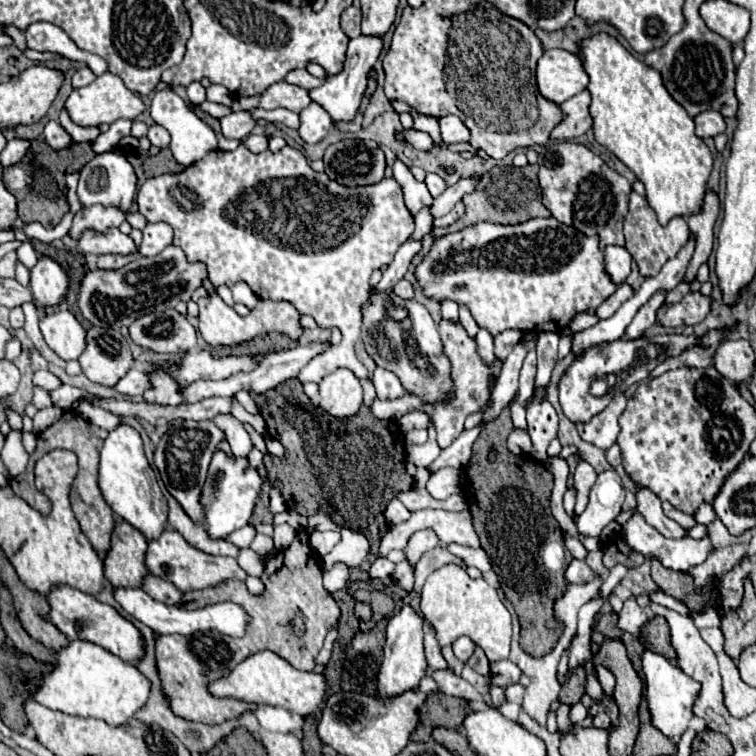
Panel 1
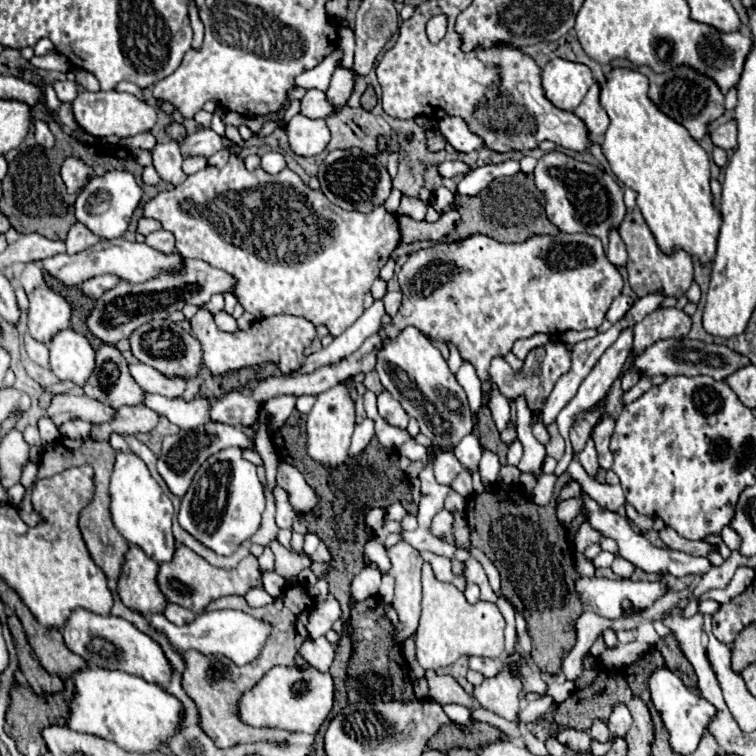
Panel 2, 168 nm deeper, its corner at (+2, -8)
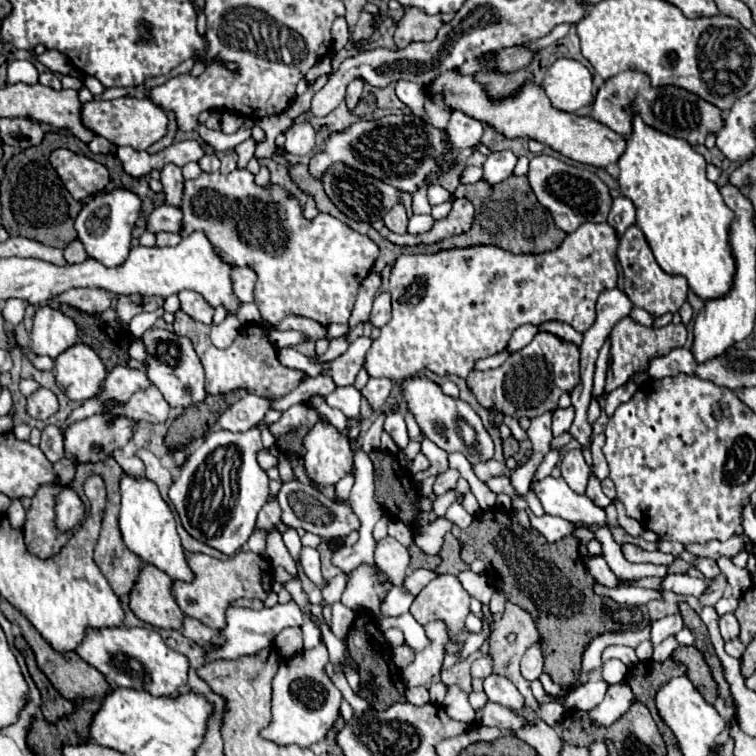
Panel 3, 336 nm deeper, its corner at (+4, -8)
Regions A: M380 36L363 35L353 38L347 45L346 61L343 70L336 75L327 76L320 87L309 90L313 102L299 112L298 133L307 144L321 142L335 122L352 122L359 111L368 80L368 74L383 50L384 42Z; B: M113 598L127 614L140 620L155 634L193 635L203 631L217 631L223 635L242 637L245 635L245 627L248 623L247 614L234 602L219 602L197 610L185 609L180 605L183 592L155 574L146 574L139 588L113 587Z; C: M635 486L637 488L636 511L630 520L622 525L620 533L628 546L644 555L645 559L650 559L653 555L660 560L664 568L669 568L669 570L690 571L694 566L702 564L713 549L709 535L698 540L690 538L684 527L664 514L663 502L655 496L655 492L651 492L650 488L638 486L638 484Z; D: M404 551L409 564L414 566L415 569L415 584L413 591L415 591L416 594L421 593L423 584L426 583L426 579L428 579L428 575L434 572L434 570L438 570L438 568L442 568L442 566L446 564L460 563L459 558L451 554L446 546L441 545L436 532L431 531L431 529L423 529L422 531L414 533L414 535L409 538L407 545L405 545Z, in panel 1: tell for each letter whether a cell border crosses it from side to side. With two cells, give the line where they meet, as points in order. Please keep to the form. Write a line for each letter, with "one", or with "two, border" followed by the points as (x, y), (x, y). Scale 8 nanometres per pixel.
A: two, border (313, 101), (317, 101), (334, 122)
B: two, border (141, 586), (147, 593), (159, 601), (179, 604)
C: two, border (636, 511), (669, 538), (686, 536)
D: two, border (440, 545), (427, 550), (414, 565)

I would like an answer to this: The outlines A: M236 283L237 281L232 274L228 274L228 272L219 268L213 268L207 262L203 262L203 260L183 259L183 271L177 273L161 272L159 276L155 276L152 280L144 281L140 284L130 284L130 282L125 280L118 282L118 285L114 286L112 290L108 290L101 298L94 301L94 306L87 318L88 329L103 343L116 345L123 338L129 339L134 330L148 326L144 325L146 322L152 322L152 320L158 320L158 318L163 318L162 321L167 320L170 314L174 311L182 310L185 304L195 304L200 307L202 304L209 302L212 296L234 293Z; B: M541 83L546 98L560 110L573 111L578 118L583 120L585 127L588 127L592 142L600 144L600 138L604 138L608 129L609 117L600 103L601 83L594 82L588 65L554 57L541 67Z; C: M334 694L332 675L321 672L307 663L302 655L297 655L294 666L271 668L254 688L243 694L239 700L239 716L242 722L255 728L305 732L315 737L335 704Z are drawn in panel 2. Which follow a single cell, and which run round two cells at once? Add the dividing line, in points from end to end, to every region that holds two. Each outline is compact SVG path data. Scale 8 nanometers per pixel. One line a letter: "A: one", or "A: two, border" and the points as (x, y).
A: one
B: two, border (593, 81), (585, 96), (573, 111)
C: one

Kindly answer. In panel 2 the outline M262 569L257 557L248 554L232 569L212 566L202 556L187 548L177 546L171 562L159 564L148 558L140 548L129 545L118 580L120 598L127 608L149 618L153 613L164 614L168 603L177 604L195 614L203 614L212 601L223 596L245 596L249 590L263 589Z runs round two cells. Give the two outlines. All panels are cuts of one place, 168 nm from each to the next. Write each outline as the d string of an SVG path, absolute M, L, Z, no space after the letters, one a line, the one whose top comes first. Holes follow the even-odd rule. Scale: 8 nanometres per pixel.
M129 545L128 553L126 553L124 565L117 583L119 595L124 606L147 618L152 616L153 613L164 614L165 607L169 603L169 600L158 586L158 571L159 565L155 560L148 558L145 552L140 548Z
M180 545L176 547L174 559L171 562L159 564L157 582L169 603L177 604L199 615L206 611L212 601L223 596L245 596L249 590L263 589L262 573L257 557L252 553L243 558L236 568L224 569L212 566L187 546Z

